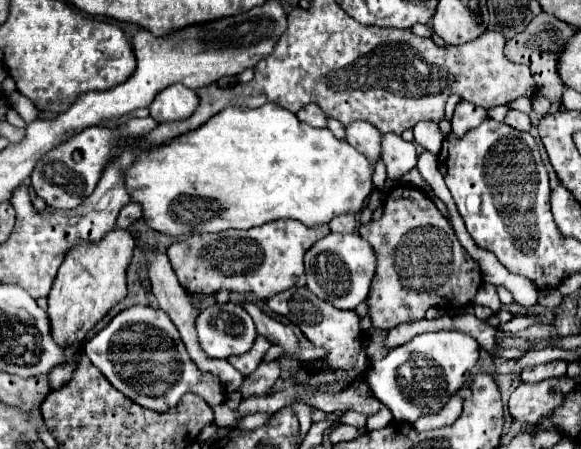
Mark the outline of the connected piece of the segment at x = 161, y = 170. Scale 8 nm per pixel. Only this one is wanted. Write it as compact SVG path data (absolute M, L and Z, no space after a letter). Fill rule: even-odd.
M264 104L254 110L222 110L202 124L198 132L174 140L170 148L138 156L138 164L126 172L126 186L132 200L142 204L144 220L152 230L188 236L192 232L254 228L282 218L294 218L306 226L322 226L340 214L356 214L372 192L374 168L376 162L346 144L346 140L338 140L328 128L312 128L282 106Z

